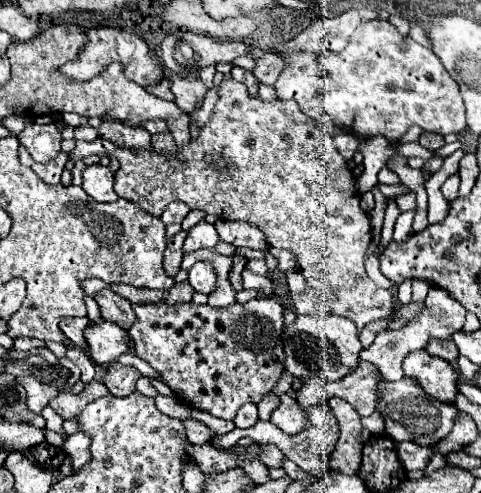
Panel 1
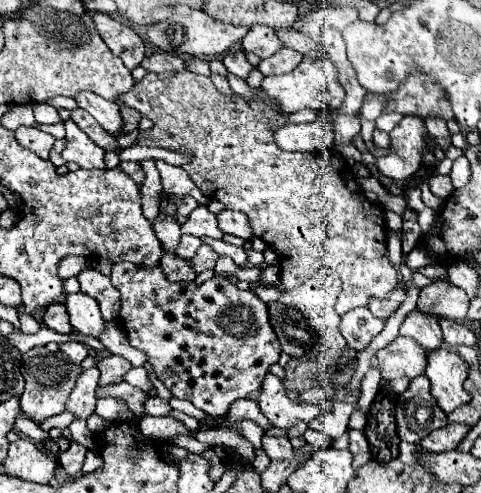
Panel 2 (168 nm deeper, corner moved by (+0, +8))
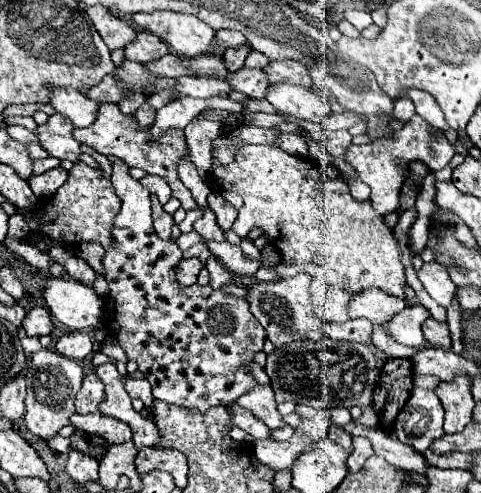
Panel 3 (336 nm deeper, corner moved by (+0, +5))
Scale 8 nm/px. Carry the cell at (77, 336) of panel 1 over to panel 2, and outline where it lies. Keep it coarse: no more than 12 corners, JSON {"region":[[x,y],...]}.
{"region":[[52,304],[44,312],[44,324],[60,334],[72,334],[64,304]]}

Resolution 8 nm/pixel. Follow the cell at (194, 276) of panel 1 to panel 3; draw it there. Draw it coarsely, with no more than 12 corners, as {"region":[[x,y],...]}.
{"region":[[196,243],[184,257],[198,257],[202,263],[210,257],[210,249],[204,243]]}

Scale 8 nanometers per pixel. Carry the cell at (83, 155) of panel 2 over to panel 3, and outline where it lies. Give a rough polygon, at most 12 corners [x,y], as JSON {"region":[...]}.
{"region":[[60,115],[38,125],[38,143],[58,159],[78,161],[80,143]]}

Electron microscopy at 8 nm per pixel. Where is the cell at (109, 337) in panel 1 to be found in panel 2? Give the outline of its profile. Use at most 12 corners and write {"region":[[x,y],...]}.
{"region":[[68,294],[66,308],[76,332],[98,338],[104,318],[94,298]]}

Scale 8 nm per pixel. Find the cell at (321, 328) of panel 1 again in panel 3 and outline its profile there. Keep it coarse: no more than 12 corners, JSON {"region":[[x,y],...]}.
{"region":[[308,273],[250,283],[246,301],[278,347],[322,339]]}

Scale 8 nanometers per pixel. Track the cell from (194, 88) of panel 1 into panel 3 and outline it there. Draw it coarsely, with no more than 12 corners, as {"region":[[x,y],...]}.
{"region":[[138,31],[126,43],[130,61],[148,63],[168,53],[156,35]]}

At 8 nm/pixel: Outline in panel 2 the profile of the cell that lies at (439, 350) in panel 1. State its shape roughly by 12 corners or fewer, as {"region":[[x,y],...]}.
{"region":[[416,310],[402,322],[400,336],[428,350],[444,342],[436,316]]}

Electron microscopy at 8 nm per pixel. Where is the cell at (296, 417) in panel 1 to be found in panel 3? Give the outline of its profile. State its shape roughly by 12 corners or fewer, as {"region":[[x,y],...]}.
{"region":[[248,363],[256,385],[236,403],[270,429],[286,427],[264,369]]}

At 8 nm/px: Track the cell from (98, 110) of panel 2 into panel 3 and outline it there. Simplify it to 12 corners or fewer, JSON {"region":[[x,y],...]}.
{"region":[[48,87],[48,105],[74,127],[96,119],[92,99],[72,87]]}

